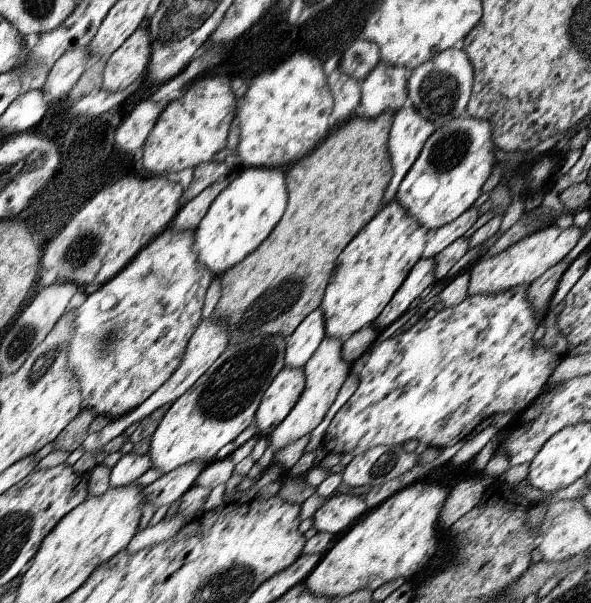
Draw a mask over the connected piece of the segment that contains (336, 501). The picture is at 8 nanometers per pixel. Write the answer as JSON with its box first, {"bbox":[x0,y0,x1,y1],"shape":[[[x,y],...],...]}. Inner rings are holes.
{"bbox":[312,494,366,538],"shape":[[[336,494],[326,500],[312,517],[318,532],[332,533],[336,538],[347,531],[366,511],[364,496]]]}

